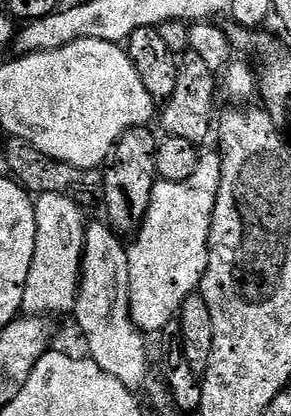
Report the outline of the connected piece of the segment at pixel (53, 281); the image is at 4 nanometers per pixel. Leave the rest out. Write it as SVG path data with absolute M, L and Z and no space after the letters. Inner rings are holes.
M40 194L34 199L37 240L33 248L33 264L29 264L29 280L25 280L23 310L31 316L70 315L79 299L79 279L83 277L83 249L89 225L84 207L69 196Z

